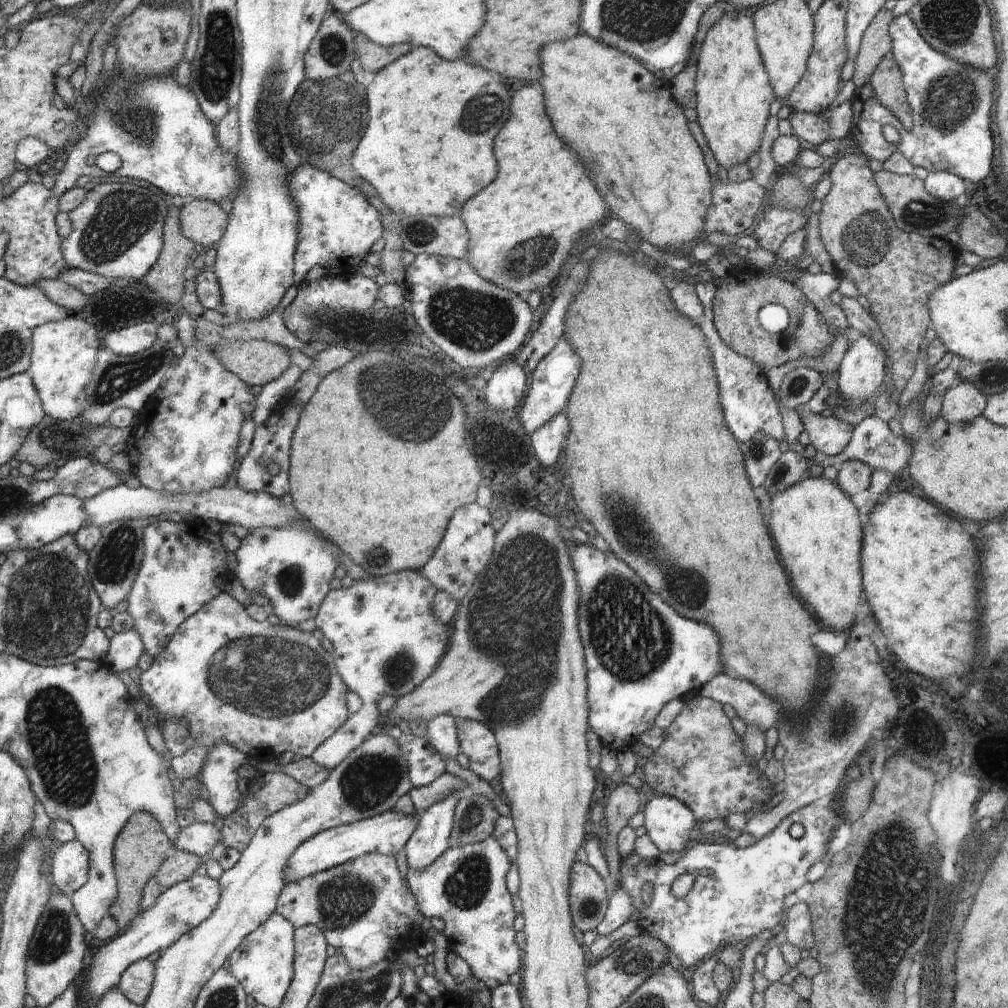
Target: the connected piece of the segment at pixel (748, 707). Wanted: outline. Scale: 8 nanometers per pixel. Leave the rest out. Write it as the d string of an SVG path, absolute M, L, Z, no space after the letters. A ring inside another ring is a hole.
M720 674L715 676L714 680L703 684L697 696L708 697L721 705L732 706L747 727L756 725L764 732L779 719L778 702L748 680L734 680L730 676Z

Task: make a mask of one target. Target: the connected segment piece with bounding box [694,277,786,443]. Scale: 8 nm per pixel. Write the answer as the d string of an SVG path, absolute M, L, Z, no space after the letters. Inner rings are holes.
M705 277L694 281L695 291L703 306L704 316L698 326L702 329L711 350L715 373L720 390L720 400L724 406L724 418L730 432L740 443L749 441L754 435L764 433L779 443L786 439L782 417L779 412L777 398L770 390L766 374L760 370L749 358L738 354L720 338L713 321L713 306L715 298L714 283Z

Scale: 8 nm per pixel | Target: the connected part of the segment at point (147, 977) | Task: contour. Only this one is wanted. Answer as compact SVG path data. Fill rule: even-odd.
M148 959L133 962L119 977L117 987L129 1001L142 1007L153 985L154 969Z

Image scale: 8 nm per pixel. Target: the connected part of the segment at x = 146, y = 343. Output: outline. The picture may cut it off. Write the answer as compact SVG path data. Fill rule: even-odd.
M153 322L138 323L108 334L103 346L108 347L114 356L129 357L149 349L157 339L159 325Z

